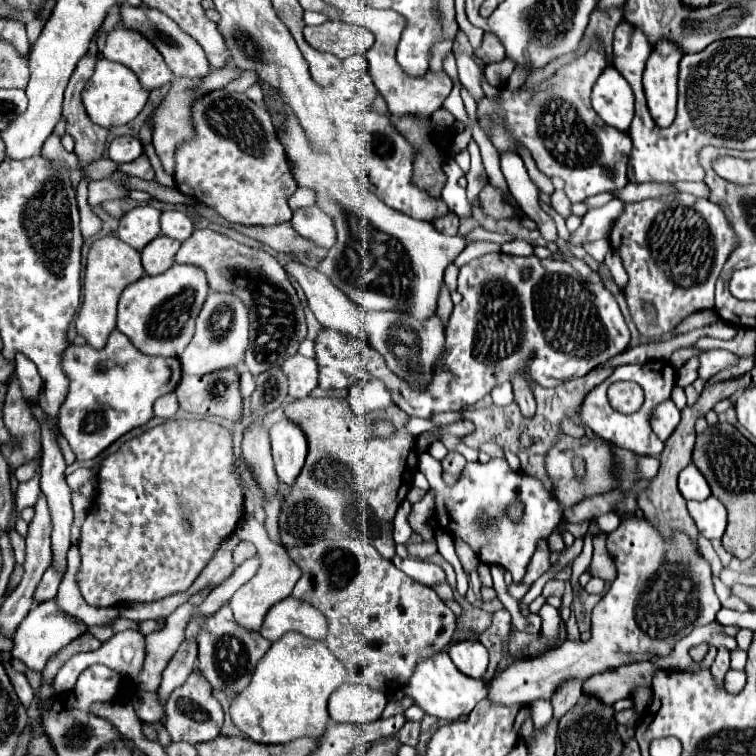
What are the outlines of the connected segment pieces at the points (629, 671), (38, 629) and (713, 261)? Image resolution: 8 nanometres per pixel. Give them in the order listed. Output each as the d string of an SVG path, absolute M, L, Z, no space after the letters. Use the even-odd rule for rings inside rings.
M650 662L626 664L614 670L600 672L588 678L582 686L582 694L612 706L620 698L628 698L636 686L650 686L650 678L658 668Z
M46 600L40 604L34 604L28 616L20 622L16 634L14 634L14 646L12 656L20 658L30 670L42 670L50 656L54 656L60 648L70 644L74 638L78 638L82 632L86 632L84 624L74 624L64 618L64 614L58 610L54 600Z
M668 194L668 196L660 196L660 198L640 200L640 202L624 204L624 210L622 210L622 214L618 216L618 220L614 222L612 230L616 230L616 228L620 228L620 246L616 248L616 234L610 238L610 246L620 254L622 264L624 264L624 270L626 270L628 276L630 276L630 280L628 280L628 284L626 284L626 288L624 288L624 298L626 298L626 302L628 302L630 316L632 316L632 320L634 320L634 324L636 324L636 328L638 328L640 334L644 334L644 336L648 336L648 338L658 338L658 336L670 332L670 330L672 330L682 318L686 318L688 314L698 312L698 310L712 310L712 308L714 308L714 284L716 284L716 278L718 278L718 274L720 274L720 270L722 270L722 266L724 266L724 262L726 262L726 258L728 258L728 252L732 252L732 246L736 246L734 230L730 228L730 224L728 224L726 218L724 218L724 212L722 212L716 204L712 204L712 202L706 200L706 198L698 198L698 196L694 196L694 194ZM644 302L652 302L652 304L656 306L656 310L658 310L658 326L648 326L646 316L644 316L644 312L642 312L642 304L644 304Z

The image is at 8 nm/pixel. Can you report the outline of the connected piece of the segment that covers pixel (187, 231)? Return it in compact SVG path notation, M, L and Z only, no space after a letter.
M166 210L160 216L160 226L162 226L162 234L174 240L186 240L192 232L194 232L194 224L192 220L180 212L180 210Z

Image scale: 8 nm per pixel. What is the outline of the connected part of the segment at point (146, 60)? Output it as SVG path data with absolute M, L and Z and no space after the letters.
M114 28L106 36L102 56L128 66L148 92L162 88L174 78L172 70L164 64L162 54L142 34L128 28Z

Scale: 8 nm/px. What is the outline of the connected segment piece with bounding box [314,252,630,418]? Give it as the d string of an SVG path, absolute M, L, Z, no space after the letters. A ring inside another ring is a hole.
M504 252L486 254L460 268L458 292L462 294L462 302L454 306L448 318L446 342L434 364L432 382L426 384L426 388L416 388L396 376L384 362L384 356L372 346L366 346L362 340L350 338L348 334L332 328L322 328L314 340L318 386L324 390L348 388L352 386L352 382L368 380L374 376L388 382L388 388L396 398L396 406L400 406L408 416L430 418L436 412L456 412L482 400L496 384L510 380L512 370L516 370L516 362L520 362L520 358L524 358L528 350L536 350L536 358L532 360L532 380L540 382L546 388L552 388L560 382L586 376L594 366L600 366L616 354L624 352L630 342L630 332L622 318L618 302L604 286L598 272L580 276L568 260L540 260L536 256L510 256ZM522 268L532 268L532 278L528 282L522 280Z

